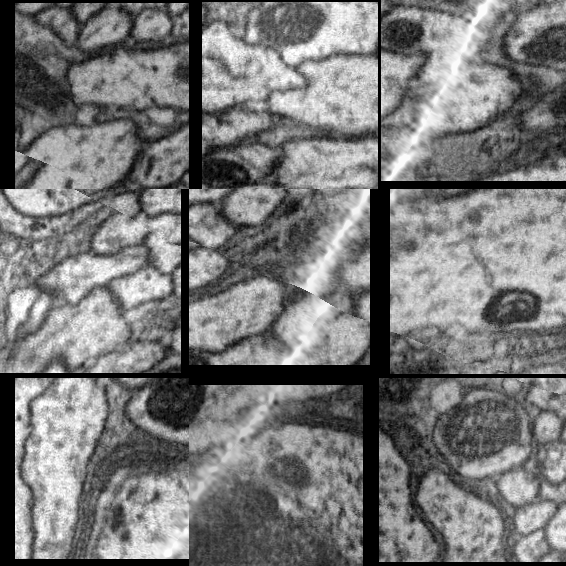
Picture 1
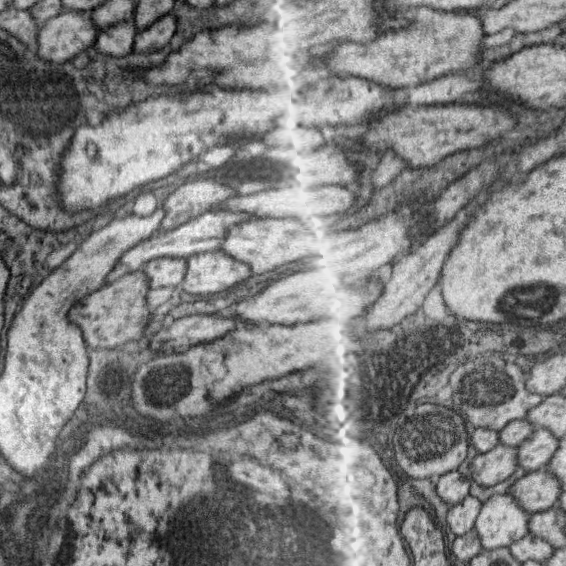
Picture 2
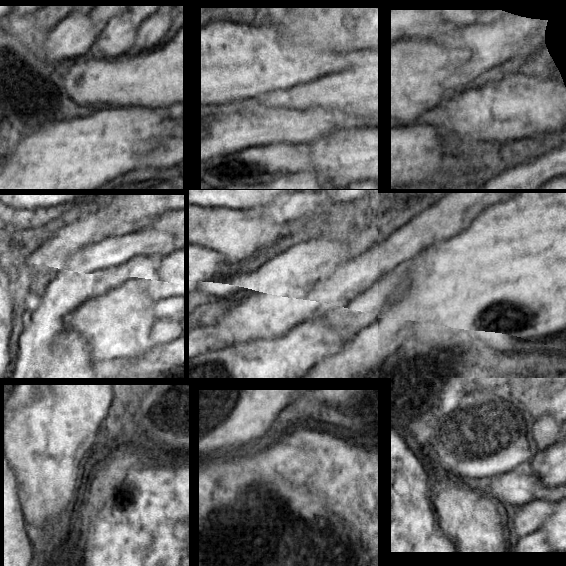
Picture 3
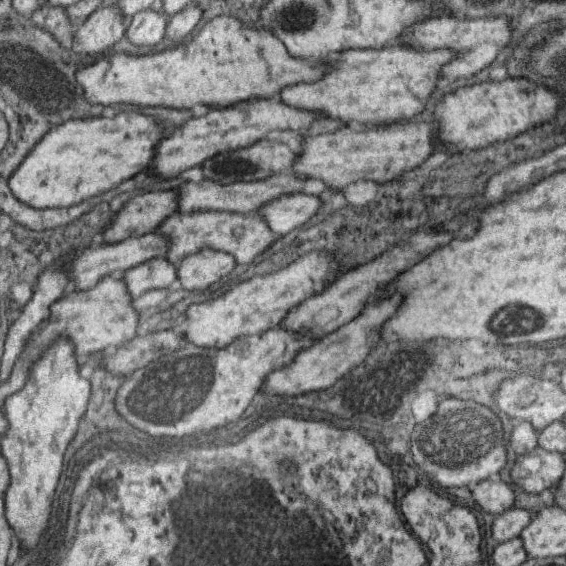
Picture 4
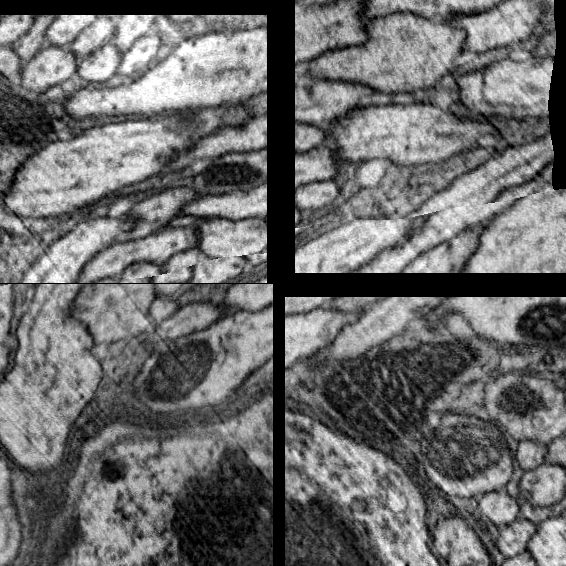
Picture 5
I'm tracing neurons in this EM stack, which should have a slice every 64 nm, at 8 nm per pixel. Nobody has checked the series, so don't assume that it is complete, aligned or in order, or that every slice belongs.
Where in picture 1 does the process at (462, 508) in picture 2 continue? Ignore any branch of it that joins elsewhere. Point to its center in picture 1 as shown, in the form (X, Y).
(532, 518)

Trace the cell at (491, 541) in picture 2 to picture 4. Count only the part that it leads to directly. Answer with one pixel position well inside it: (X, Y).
(553, 532)

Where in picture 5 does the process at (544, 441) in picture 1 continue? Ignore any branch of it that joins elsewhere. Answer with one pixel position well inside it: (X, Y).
(529, 457)

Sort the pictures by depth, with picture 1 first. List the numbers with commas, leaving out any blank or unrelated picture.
1, 4, 3, 5, 2

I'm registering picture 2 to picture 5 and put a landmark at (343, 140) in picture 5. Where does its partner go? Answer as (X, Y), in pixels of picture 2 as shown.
(342, 143)

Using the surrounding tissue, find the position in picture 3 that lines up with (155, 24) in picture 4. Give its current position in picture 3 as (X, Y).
(132, 25)

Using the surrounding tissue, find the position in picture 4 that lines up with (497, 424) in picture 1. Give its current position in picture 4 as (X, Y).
(480, 430)

